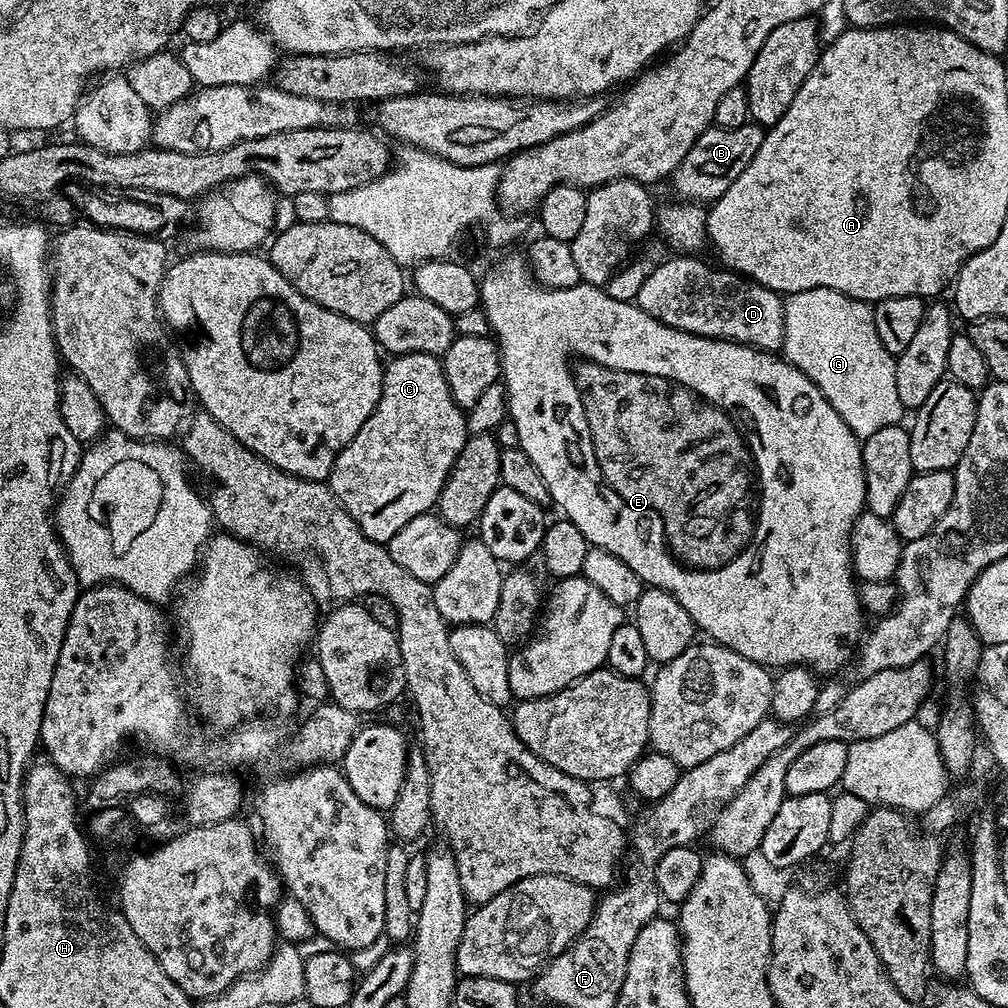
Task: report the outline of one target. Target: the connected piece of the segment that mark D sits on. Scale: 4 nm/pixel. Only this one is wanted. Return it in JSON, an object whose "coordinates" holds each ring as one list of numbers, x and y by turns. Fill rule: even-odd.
{"coordinates":[[678,254,674,260,664,260,649,271,648,277,636,295,635,304,655,320,666,326,705,336,715,340,732,340,736,344,748,344,751,348,763,348,765,352,776,352,784,346,784,301,781,293,772,292,757,280,739,275,723,267,711,268,704,260,696,260,692,254]]}

